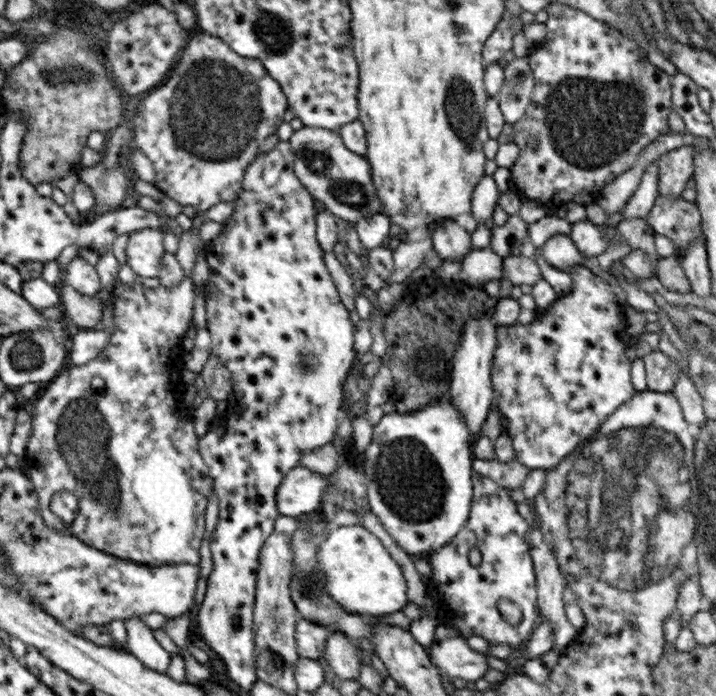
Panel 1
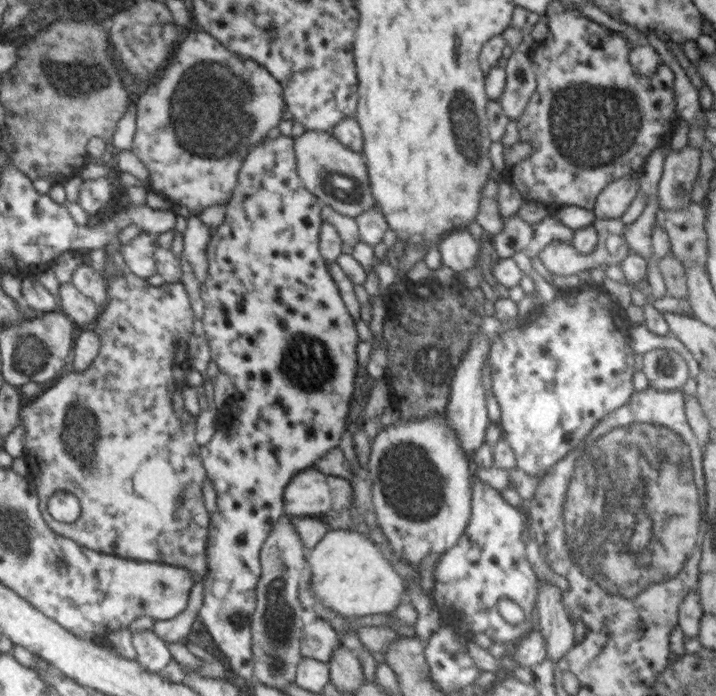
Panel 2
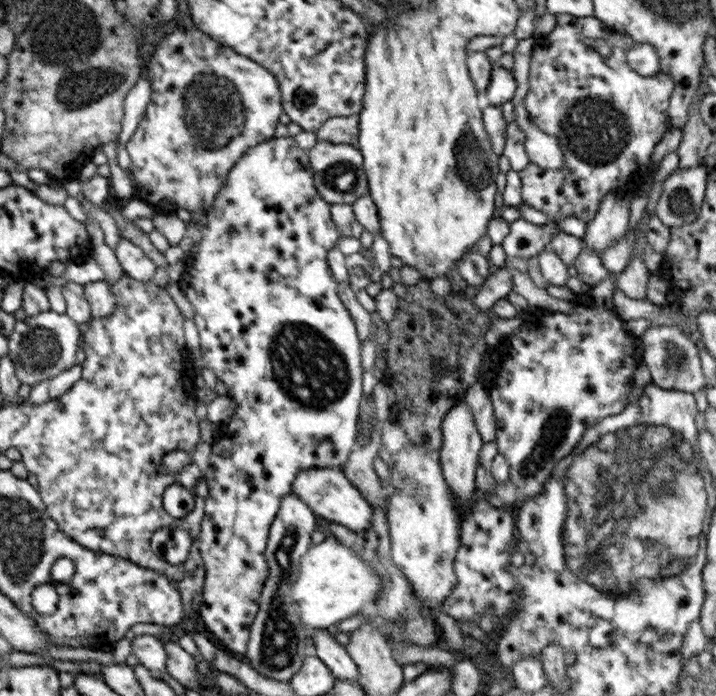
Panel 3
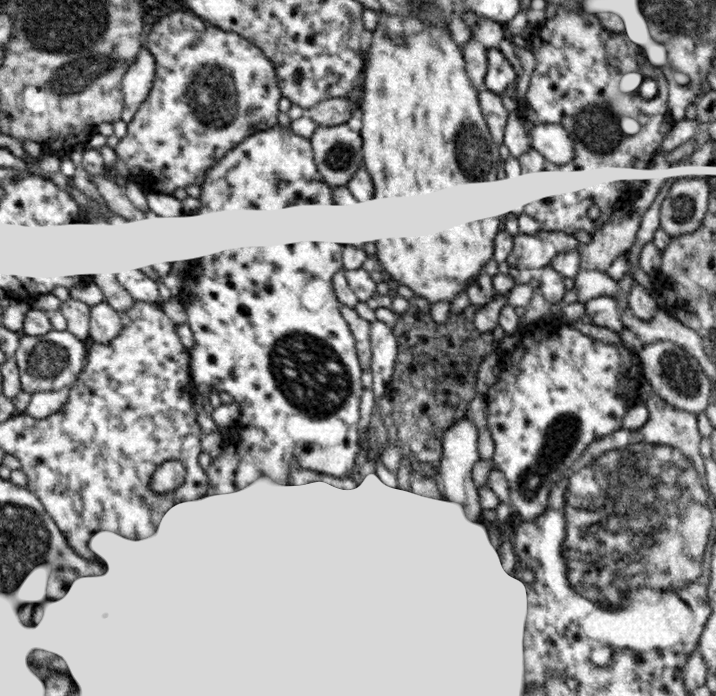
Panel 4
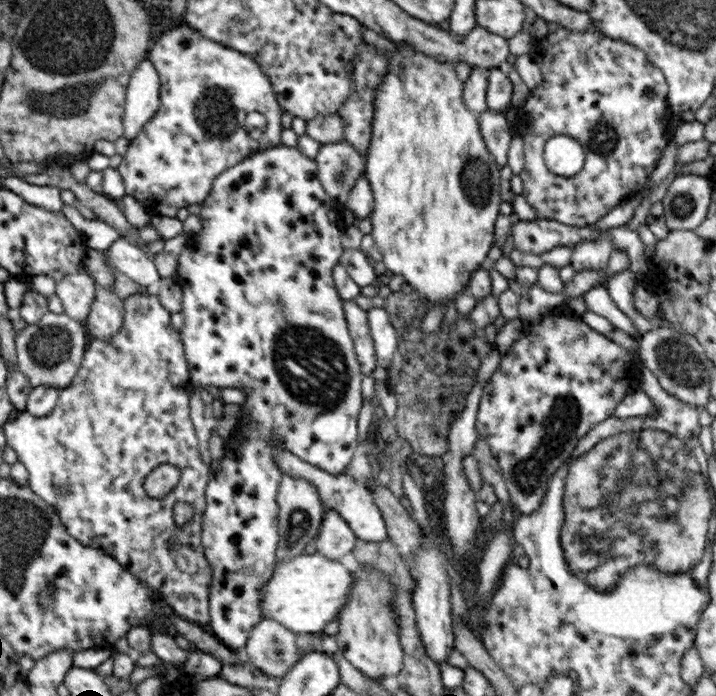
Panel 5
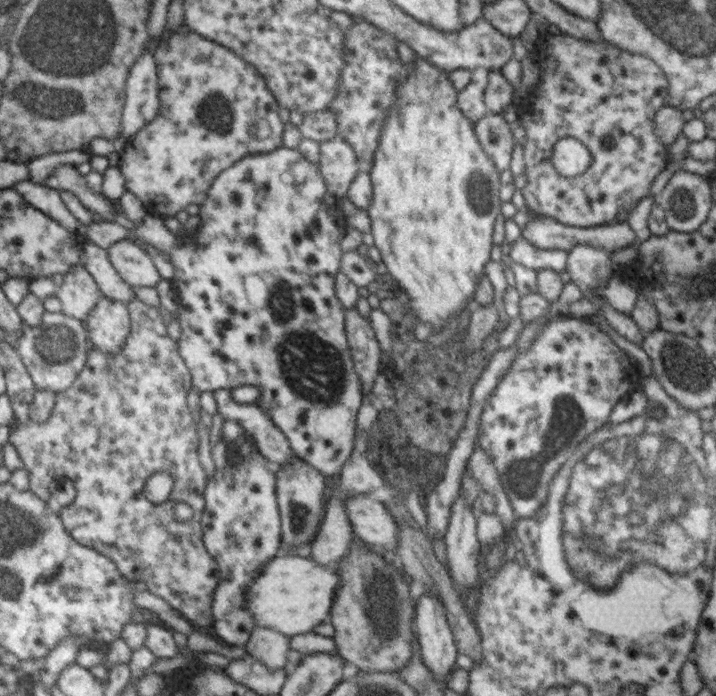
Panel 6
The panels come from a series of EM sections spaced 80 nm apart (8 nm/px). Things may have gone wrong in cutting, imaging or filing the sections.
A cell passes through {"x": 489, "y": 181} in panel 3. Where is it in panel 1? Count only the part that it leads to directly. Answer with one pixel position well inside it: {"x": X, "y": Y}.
{"x": 421, "y": 15}

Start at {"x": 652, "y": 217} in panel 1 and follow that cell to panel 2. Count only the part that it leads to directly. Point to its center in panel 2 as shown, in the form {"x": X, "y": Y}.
{"x": 687, "y": 230}

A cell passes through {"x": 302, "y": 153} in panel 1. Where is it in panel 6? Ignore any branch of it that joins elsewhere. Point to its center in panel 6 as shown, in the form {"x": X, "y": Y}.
{"x": 338, "y": 164}

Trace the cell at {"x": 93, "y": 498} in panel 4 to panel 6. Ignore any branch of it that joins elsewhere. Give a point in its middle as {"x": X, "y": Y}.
{"x": 127, "y": 416}

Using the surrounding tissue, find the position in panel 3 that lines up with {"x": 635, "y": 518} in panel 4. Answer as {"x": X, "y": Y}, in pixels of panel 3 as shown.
{"x": 633, "y": 502}

